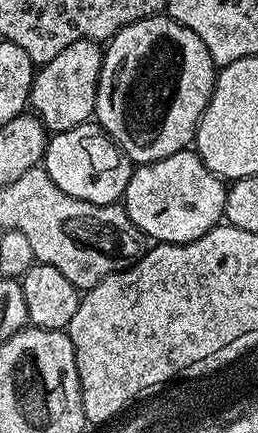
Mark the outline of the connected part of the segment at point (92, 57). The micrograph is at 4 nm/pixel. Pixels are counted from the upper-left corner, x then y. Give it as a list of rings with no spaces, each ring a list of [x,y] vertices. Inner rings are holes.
[[[98,41],[69,43],[69,47],[65,47],[65,51],[57,55],[57,59],[36,72],[29,105],[34,116],[38,117],[52,134],[86,125],[94,118],[104,52],[104,46]]]

